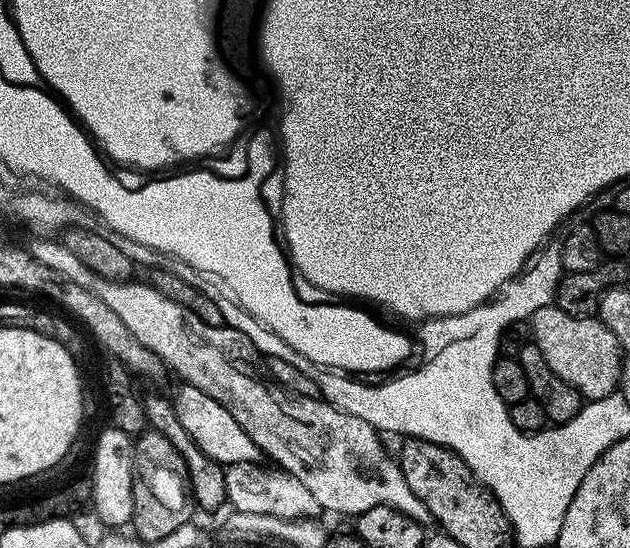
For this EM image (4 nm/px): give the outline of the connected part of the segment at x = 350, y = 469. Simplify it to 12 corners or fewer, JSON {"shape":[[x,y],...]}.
{"shape":[[63,241],[30,251],[97,294],[218,400],[321,511],[429,521],[381,435],[228,355],[147,281],[102,278]]}

